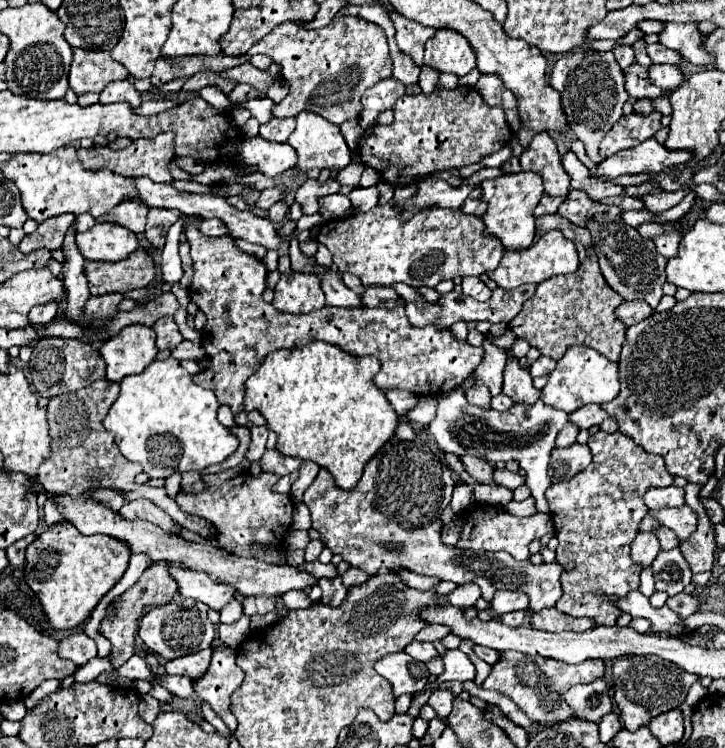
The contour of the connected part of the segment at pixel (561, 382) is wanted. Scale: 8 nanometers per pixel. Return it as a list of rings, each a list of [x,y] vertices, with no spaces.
[[[571,346],[565,352],[565,356],[557,360],[557,368],[549,374],[549,382],[541,390],[541,400],[559,410],[575,412],[587,404],[611,402],[613,398],[617,398],[617,394],[619,394],[619,366],[591,348]]]

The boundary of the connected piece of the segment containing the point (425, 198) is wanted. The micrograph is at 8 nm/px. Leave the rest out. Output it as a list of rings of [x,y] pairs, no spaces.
[[[427,176],[427,180],[419,180],[419,192],[417,196],[405,206],[405,218],[411,218],[417,210],[429,208],[429,206],[439,206],[439,208],[461,208],[465,198],[474,188],[473,186],[459,186],[453,188],[445,180],[437,180]]]

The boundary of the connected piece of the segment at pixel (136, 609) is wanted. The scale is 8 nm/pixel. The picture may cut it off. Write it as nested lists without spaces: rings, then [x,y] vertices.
[[[153,562],[127,592],[123,592],[119,598],[113,600],[115,614],[107,612],[105,620],[101,622],[101,634],[105,638],[109,638],[109,642],[113,646],[111,654],[113,654],[115,668],[119,668],[131,656],[131,652],[135,652],[135,634],[137,634],[137,624],[139,624],[139,618],[141,618],[143,610],[147,606],[153,606],[153,604],[167,604],[167,602],[171,602],[173,594],[177,592],[177,588],[179,586],[175,584],[171,574],[167,572],[167,562]]]

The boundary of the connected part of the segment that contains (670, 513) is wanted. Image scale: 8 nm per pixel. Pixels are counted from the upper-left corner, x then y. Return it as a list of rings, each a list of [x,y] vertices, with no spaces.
[[[687,504],[681,506],[681,508],[663,508],[663,510],[659,510],[659,512],[649,510],[647,516],[655,518],[655,520],[659,520],[663,526],[671,528],[671,530],[677,534],[677,538],[679,538],[681,544],[683,544],[685,540],[689,540],[689,536],[697,530],[697,514],[695,514]]]

